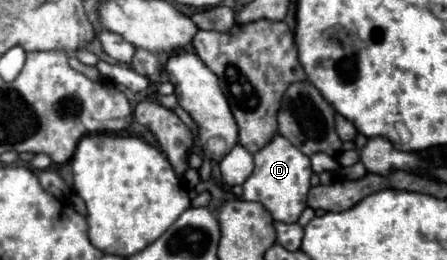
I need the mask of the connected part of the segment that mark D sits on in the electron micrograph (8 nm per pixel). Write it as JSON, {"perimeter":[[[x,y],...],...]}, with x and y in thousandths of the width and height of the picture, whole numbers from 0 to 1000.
{"perimeter":[[[617,515],[600,562],[568,592],[568,638],[568,662],[541,708],[541,762],[555,777],[582,777],[622,854],[662,854],[676,808],[685,800],[685,762],[694,731],[694,608],[680,600],[640,531]]]}

